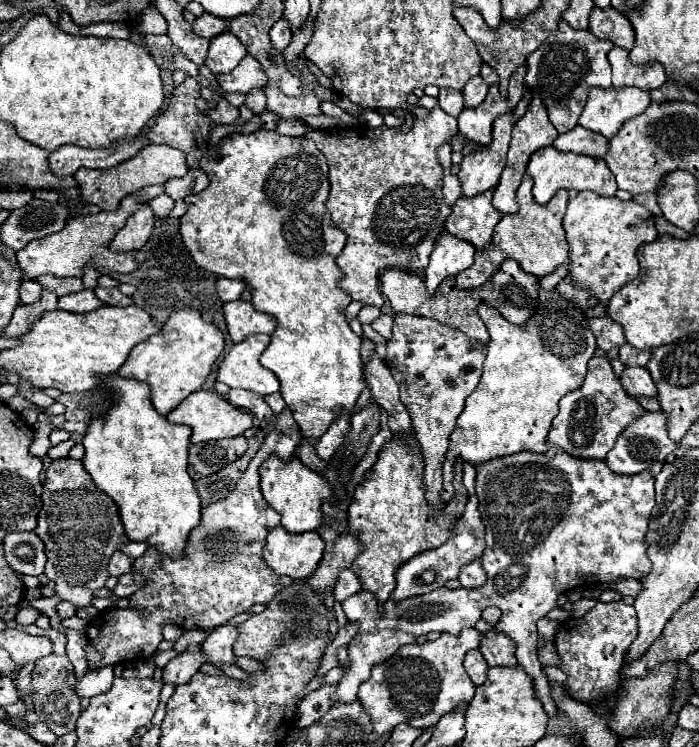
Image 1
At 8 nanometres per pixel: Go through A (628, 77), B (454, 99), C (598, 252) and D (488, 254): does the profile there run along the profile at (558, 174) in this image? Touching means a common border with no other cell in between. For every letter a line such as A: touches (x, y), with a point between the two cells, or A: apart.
A: apart
B: apart
C: touches (597, 193)
D: touches (533, 195)

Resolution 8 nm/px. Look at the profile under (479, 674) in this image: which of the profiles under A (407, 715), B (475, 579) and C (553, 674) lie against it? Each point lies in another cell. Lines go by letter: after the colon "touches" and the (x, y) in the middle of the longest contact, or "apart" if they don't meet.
A: touches (465, 667)
B: apart
C: apart

